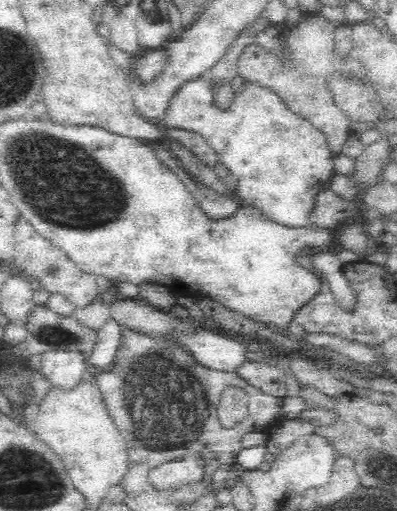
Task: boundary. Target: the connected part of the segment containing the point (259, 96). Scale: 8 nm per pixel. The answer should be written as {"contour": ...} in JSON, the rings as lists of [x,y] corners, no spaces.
{"contour":[[[210,77],[190,81],[180,87],[176,97],[170,101],[168,111],[156,121],[168,129],[180,129],[180,131],[192,131],[200,135],[218,155],[218,161],[230,171],[230,175],[236,177],[240,183],[238,191],[234,193],[244,201],[246,207],[258,209],[262,215],[270,217],[274,223],[280,223],[284,227],[300,229],[310,223],[310,215],[314,213],[318,199],[322,193],[330,191],[330,185],[334,183],[334,177],[338,175],[336,169],[336,153],[330,147],[330,139],[324,131],[316,129],[312,123],[308,123],[304,117],[292,113],[286,103],[280,101],[278,93],[270,87],[254,81],[246,81],[244,89],[230,99],[230,107],[220,107],[216,103],[210,85]]]}

